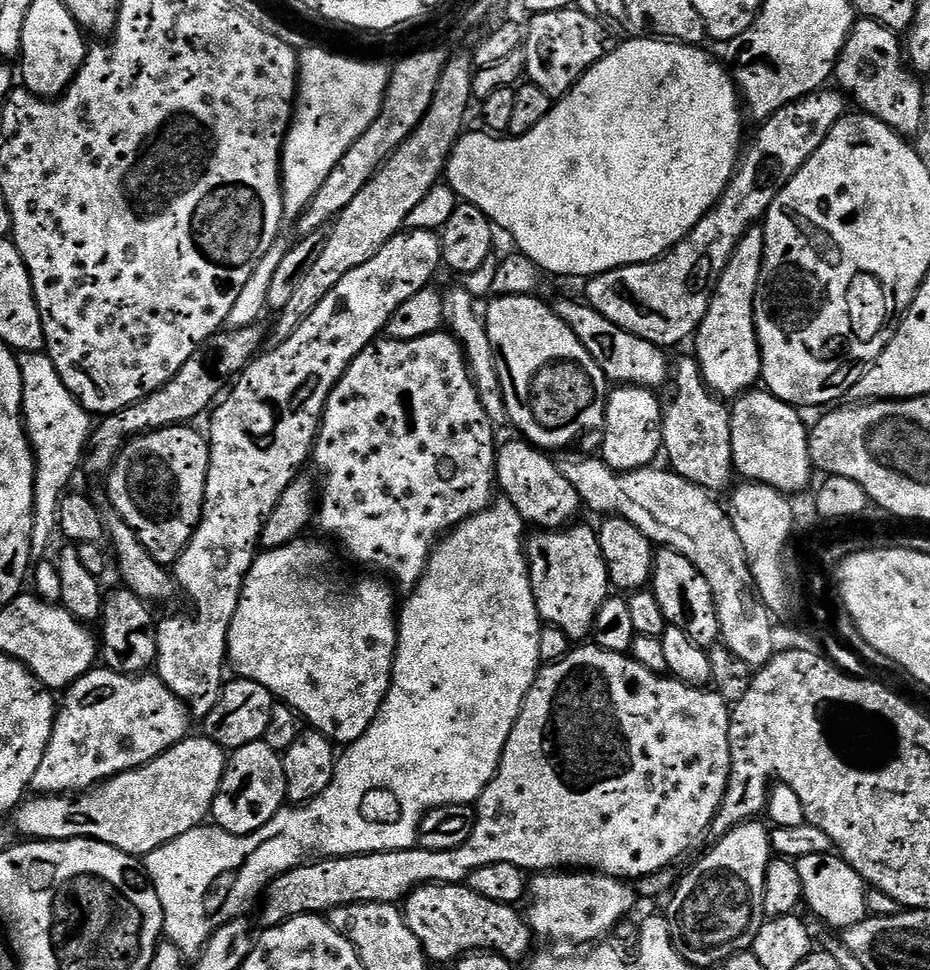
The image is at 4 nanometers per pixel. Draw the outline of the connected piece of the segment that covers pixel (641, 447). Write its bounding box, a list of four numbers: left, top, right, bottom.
[602,384,664,472]

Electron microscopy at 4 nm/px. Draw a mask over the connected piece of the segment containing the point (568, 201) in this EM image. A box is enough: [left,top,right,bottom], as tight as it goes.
[446,42,745,278]

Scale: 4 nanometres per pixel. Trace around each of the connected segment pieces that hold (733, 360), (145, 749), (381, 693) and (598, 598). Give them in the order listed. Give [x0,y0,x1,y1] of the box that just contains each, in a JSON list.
[[694,228,764,398],[31,666,190,794],[228,538,400,746],[526,522,610,642]]

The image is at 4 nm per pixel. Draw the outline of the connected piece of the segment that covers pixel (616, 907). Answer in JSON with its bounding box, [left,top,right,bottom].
[526,870,638,945]

